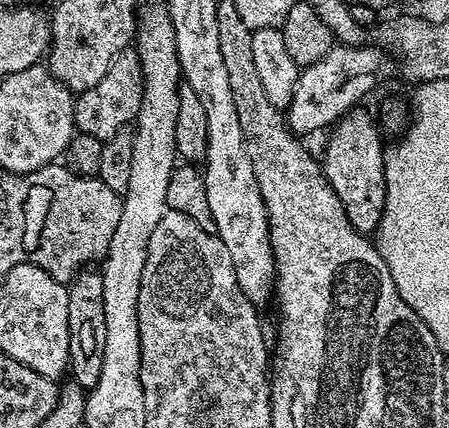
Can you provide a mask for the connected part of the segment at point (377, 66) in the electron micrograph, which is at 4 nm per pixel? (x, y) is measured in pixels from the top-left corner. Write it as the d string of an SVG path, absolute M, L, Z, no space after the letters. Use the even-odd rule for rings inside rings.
M336 44L319 63L311 63L300 70L295 95L287 110L289 128L298 135L313 133L316 129L328 130L337 124L351 109L356 109L373 89L377 73L385 65L386 50L378 45Z

